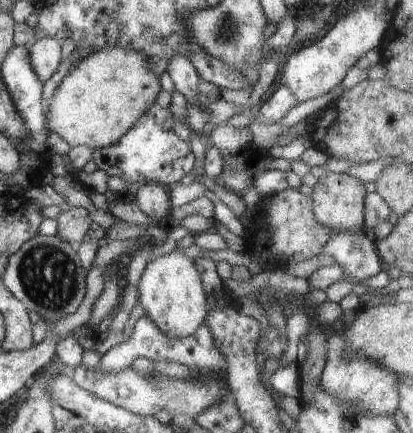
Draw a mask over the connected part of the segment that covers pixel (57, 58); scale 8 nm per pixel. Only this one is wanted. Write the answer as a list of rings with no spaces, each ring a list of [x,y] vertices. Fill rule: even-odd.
[[[54,38],[35,39],[27,47],[27,59],[33,72],[44,85],[54,75],[62,61],[61,43]]]

